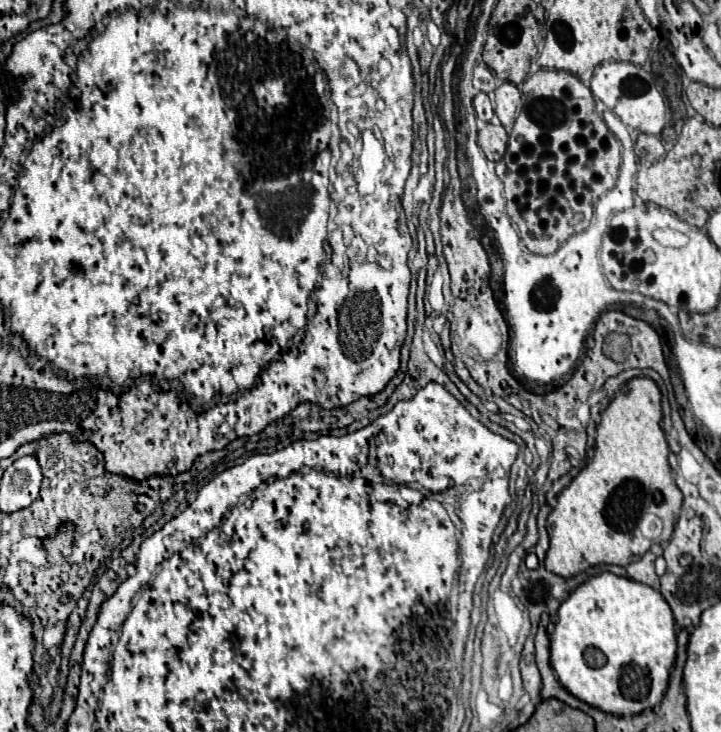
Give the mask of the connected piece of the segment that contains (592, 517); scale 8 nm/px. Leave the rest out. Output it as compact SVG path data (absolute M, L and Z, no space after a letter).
M635 377L619 389L607 409L601 413L601 423L597 425L597 447L595 455L587 467L567 485L559 497L555 509L547 519L547 533L551 537L551 547L547 551L545 569L561 575L565 579L585 571L593 565L629 565L641 559L653 543L671 539L675 523L679 519L683 493L675 485L669 467L669 445L661 429L661 391L653 379Z

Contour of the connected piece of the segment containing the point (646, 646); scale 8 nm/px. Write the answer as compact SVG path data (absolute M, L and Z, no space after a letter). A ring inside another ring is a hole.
M599 573L577 587L559 607L559 621L551 633L551 665L559 681L577 699L613 715L633 715L645 709L653 709L663 701L669 671L675 663L677 635L671 607L659 591L639 581L619 577L613 573ZM595 647L605 653L607 663L603 667L589 667L583 659L583 651Z

